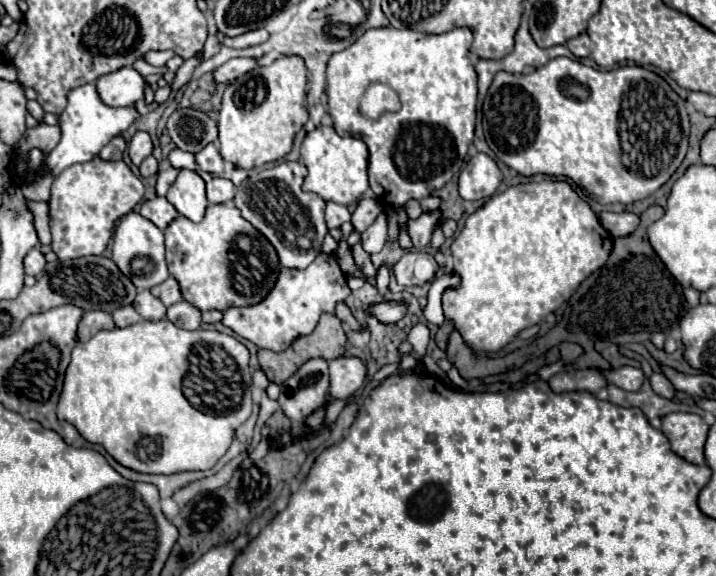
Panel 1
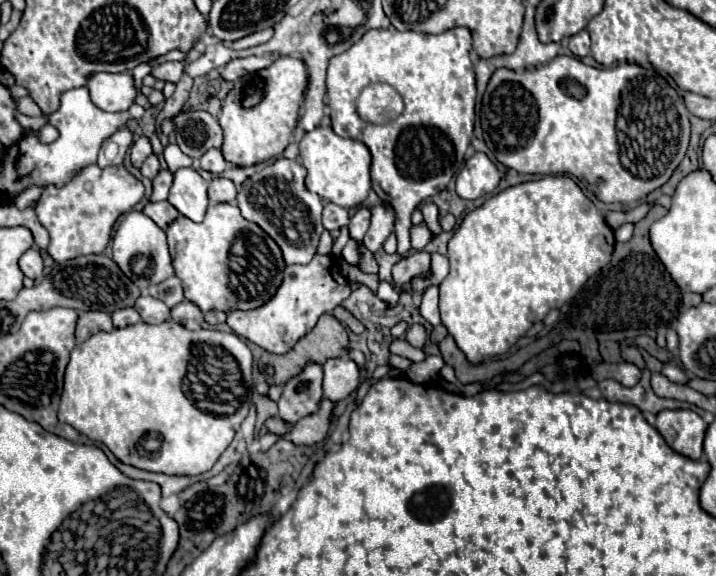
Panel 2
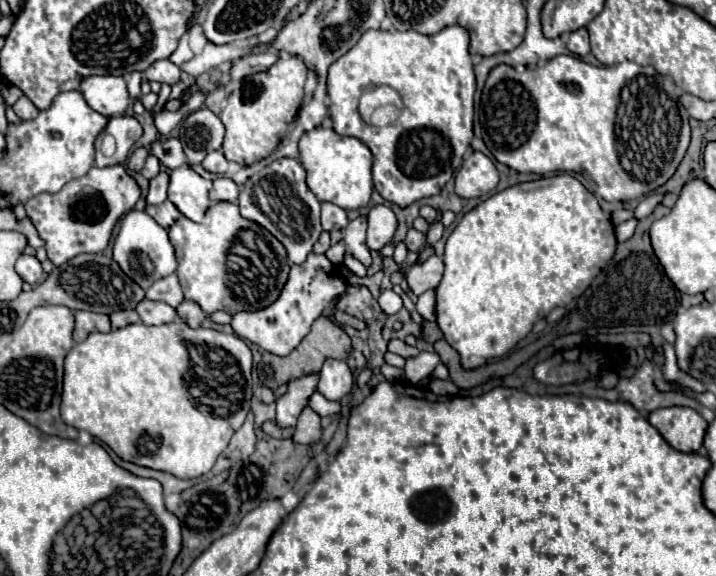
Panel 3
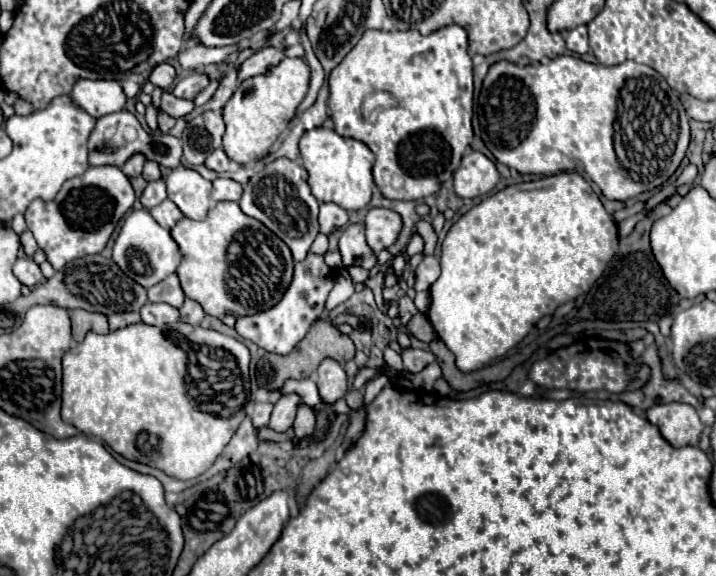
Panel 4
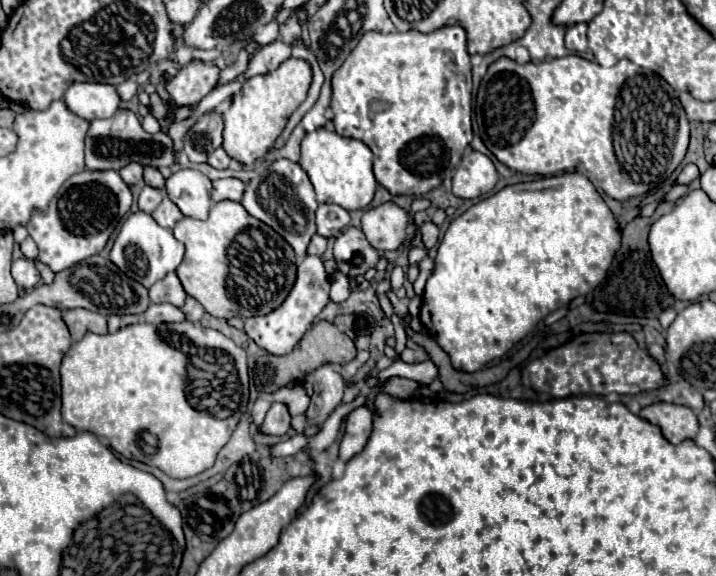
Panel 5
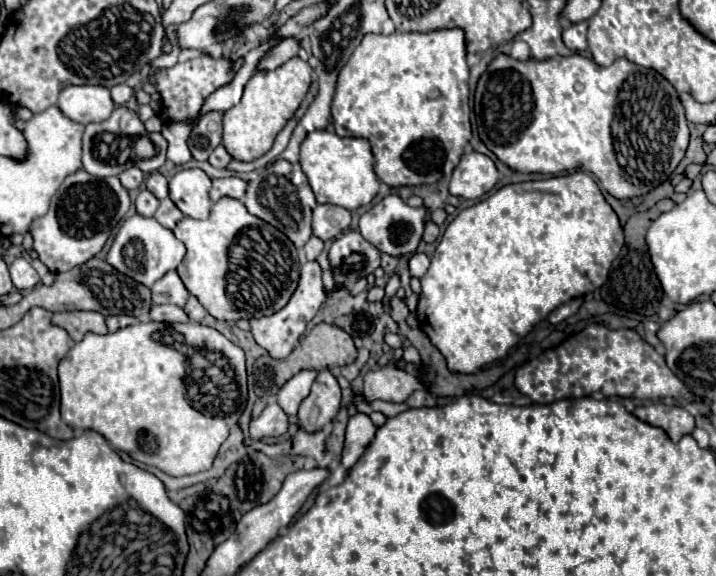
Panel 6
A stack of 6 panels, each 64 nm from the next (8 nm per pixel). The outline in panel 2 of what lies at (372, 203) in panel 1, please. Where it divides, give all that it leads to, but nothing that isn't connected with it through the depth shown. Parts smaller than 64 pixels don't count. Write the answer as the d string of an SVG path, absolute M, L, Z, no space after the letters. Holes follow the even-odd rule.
M360 206L360 208L356 210L356 214L350 218L350 236L352 236L356 242L360 242L360 240L364 238L364 234L366 234L368 226L370 226L370 208Z

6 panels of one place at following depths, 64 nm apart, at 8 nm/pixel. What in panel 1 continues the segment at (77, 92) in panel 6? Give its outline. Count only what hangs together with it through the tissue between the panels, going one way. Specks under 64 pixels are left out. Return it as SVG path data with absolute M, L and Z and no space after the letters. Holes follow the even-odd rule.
M124 66L116 72L104 74L96 80L100 98L110 106L132 106L144 98L144 92L150 84L146 78L132 66Z

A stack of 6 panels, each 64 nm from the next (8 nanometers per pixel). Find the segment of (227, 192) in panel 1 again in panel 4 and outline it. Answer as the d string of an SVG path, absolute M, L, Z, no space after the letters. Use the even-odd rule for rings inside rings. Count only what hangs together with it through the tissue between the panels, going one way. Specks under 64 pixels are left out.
M216 178L214 180L214 188L212 188L212 200L220 202L220 200L232 200L238 202L242 196L242 186L230 178Z

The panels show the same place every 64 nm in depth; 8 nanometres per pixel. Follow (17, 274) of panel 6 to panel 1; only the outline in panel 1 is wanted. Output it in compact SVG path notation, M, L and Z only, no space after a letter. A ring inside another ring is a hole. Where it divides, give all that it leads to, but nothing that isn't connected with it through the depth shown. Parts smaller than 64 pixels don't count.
M32 248L32 250L26 254L26 258L24 258L26 274L30 274L30 276L38 276L38 274L42 274L44 266L46 266L44 254L42 254L38 248Z

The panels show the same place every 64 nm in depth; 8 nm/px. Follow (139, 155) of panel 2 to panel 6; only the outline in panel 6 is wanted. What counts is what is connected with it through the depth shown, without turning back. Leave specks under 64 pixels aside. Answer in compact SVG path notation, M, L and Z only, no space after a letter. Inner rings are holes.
M132 166L132 168L124 170L118 178L120 178L120 182L122 182L122 186L124 186L126 190L132 190L132 188L142 186L142 182L144 182L144 172L142 172L140 168Z

